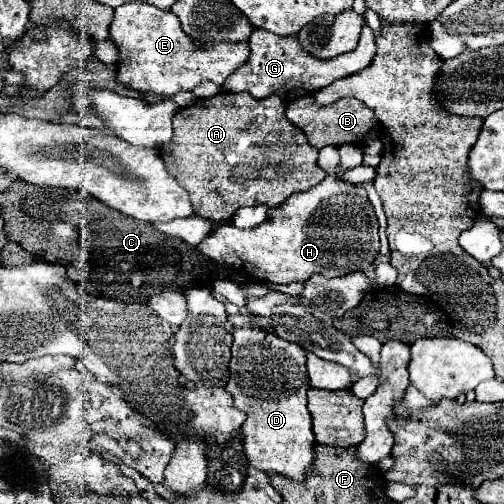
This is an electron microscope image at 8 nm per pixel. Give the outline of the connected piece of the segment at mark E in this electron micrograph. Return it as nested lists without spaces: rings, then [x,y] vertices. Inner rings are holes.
[[[129,2],[115,8],[111,22],[111,38],[119,48],[117,78],[133,90],[173,96],[181,90],[193,90],[205,80],[221,86],[229,74],[243,66],[249,58],[249,42],[217,42],[199,46],[181,30],[179,18],[169,10],[159,10],[151,4]]]

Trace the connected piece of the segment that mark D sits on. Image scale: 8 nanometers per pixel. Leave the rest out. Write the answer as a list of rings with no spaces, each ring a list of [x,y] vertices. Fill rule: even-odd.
[[[235,328],[233,338],[233,358],[229,362],[229,382],[225,390],[233,396],[233,404],[247,414],[247,424],[241,430],[245,456],[251,466],[265,474],[273,472],[283,478],[303,482],[315,460],[315,436],[311,430],[311,414],[307,410],[309,378],[305,368],[305,350],[275,334],[253,328]]]

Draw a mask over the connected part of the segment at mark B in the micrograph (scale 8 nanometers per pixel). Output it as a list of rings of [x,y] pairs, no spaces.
[[[303,96],[303,98],[293,100],[287,106],[287,118],[295,126],[299,126],[305,132],[309,144],[319,150],[325,146],[341,146],[343,142],[351,142],[355,146],[365,146],[367,140],[379,136],[379,128],[381,128],[375,114],[363,102],[353,100],[353,98],[343,98],[329,106],[317,106],[311,96]]]

